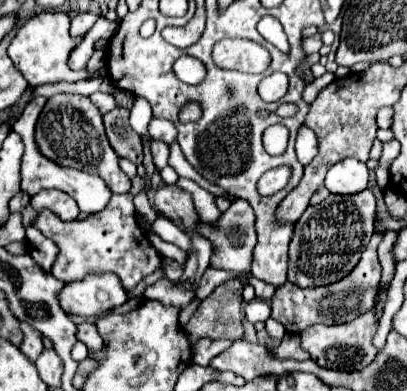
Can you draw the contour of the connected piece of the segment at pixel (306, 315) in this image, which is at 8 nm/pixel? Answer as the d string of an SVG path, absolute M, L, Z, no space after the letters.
M376 234L372 236L370 244L362 252L360 262L356 268L342 280L328 284L328 286L312 286L312 288L300 288L290 282L286 282L282 288L276 288L276 294L272 296L272 318L278 320L288 332L302 332L304 328L312 324L344 324L352 322L360 314L366 314L374 308L376 292L382 278L382 266L376 254Z

